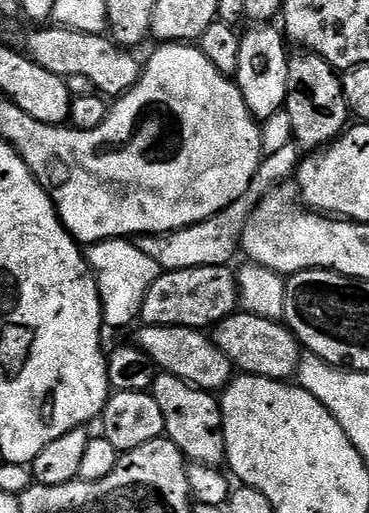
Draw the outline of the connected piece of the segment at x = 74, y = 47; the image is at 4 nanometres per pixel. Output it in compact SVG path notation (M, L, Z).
M57 25L39 27L42 28L27 37L24 51L32 61L36 61L36 65L44 65L48 73L61 75L67 81L73 80L73 75L79 75L80 78L87 79L94 86L91 88L103 97L120 96L137 81L140 74L140 59L138 63L134 56L137 54L119 47L105 34L80 33Z

